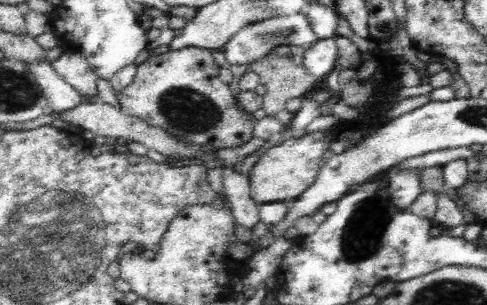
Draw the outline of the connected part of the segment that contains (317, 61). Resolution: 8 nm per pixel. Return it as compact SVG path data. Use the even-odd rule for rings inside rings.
M335 37L320 39L305 51L303 64L316 80L325 80L337 66L341 56L341 42Z

